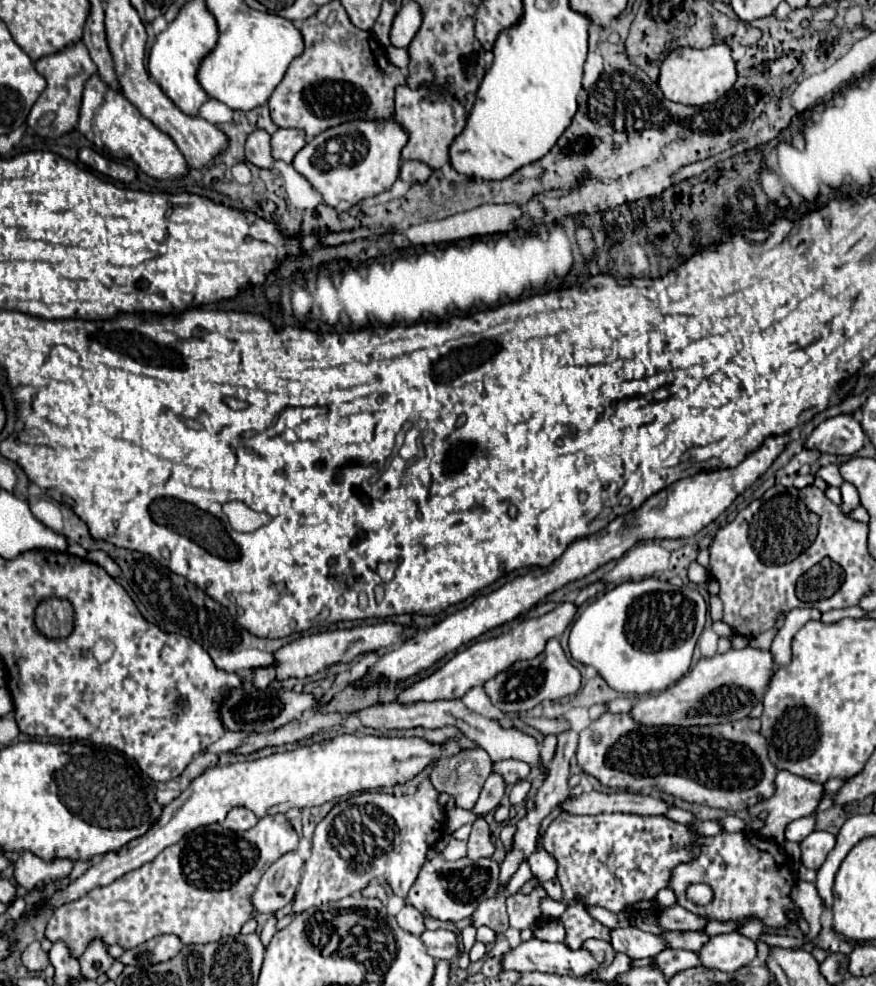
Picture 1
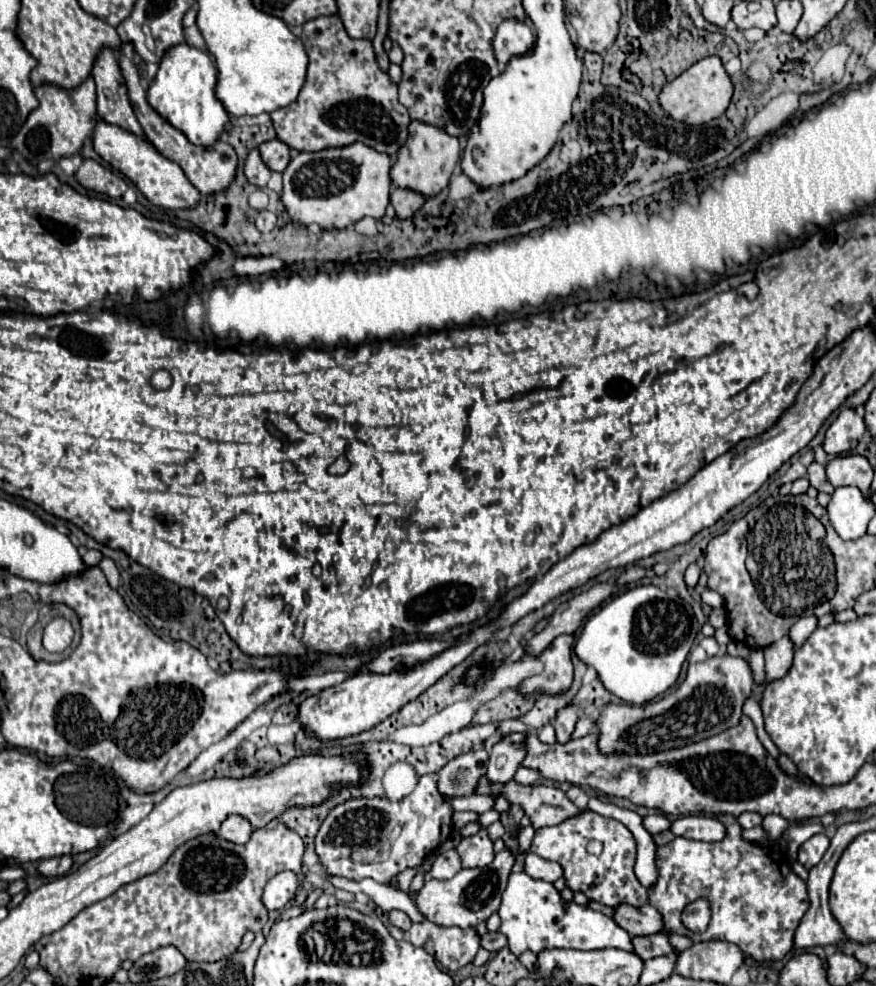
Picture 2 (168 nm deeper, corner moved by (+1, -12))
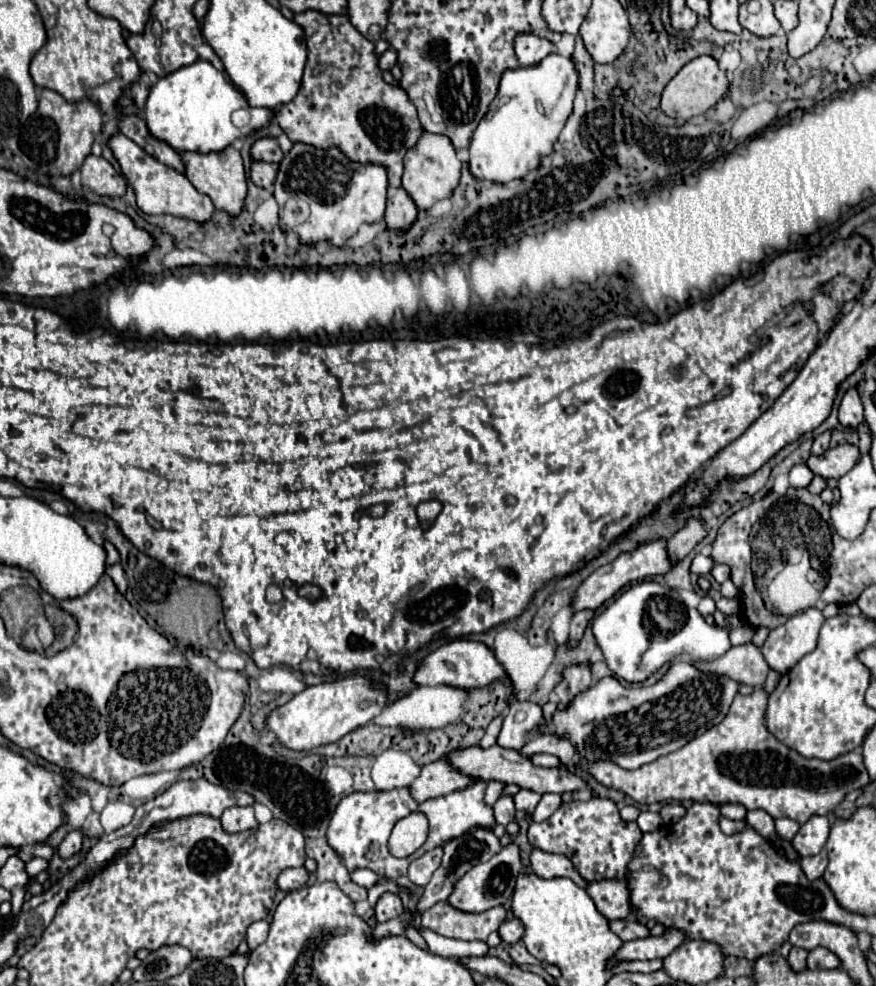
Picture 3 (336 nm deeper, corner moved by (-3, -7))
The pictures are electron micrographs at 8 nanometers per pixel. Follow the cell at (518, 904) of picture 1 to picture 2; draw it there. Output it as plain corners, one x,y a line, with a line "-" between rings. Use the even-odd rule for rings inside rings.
512,873
508,879
508,887
502,895
502,907
498,909
502,919
500,931
508,937
508,947
514,955
524,951
540,953
544,949
606,949
610,947
612,939
596,939
596,933
620,933
620,927
614,923
612,917
606,917
600,911
592,911
586,905
578,905
570,901
566,907
562,903
560,891
540,879
532,879
530,875

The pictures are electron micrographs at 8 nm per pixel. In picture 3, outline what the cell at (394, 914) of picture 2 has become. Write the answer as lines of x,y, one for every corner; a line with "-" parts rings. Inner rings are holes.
382,894
382,898
378,900
376,904
376,920
378,922
386,922
386,920
392,920
396,916
400,916
404,912
404,906
402,906
402,900
398,894

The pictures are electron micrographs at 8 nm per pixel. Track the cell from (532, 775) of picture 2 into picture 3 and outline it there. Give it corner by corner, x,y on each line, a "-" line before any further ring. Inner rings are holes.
534,754
530,760
532,760
534,766
542,766
542,768
556,768
556,766
560,766
560,760
556,756
552,756
552,754

